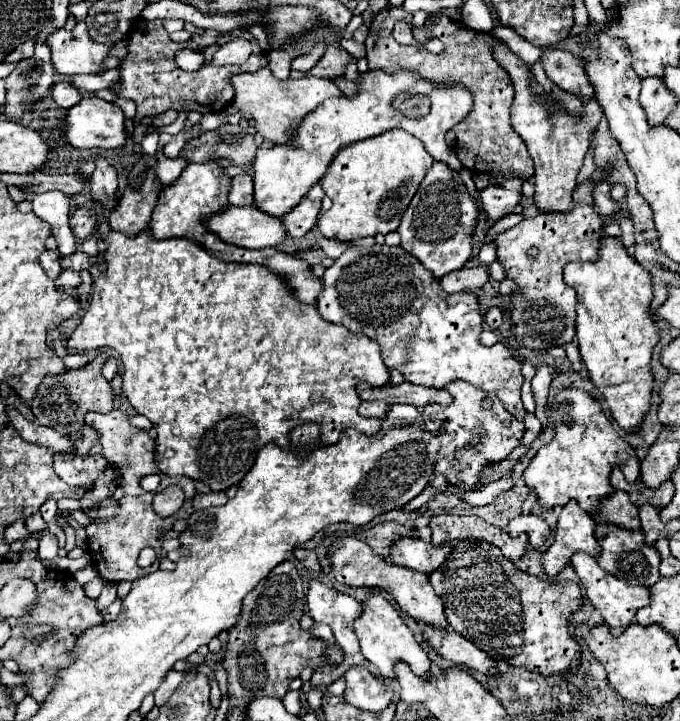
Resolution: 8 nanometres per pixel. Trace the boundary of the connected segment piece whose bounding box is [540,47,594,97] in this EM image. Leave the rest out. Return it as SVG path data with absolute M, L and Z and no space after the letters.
M546 47L540 63L548 75L548 79L558 85L560 89L572 93L572 89L586 89L586 95L590 97L592 85L588 83L588 79L584 79L584 61L564 49L552 49Z

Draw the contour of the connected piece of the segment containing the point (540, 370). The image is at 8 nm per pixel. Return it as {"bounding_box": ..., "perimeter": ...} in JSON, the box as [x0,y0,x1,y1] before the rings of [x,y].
{"bounding_box":[532,363,552,425],"perimeter":[[[540,363],[536,367],[536,375],[532,379],[532,391],[534,391],[534,399],[536,399],[536,417],[540,419],[542,425],[548,425],[548,419],[544,415],[544,407],[546,407],[550,381],[552,381],[552,369],[546,363]]]}

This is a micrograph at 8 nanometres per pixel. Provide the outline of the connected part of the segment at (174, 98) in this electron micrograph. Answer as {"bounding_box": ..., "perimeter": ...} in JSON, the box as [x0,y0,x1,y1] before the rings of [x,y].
{"bounding_box":[114,19,268,123],"perimeter":[[[154,19],[154,21],[146,21],[146,27],[132,27],[130,33],[128,33],[128,55],[120,61],[120,81],[114,83],[114,89],[118,97],[126,97],[126,99],[132,99],[136,103],[136,117],[134,121],[140,123],[142,119],[146,117],[156,117],[168,109],[180,109],[180,103],[186,103],[186,111],[200,111],[200,113],[216,113],[220,109],[224,109],[230,101],[232,101],[232,85],[230,85],[230,77],[234,73],[244,73],[244,71],[256,71],[260,67],[266,67],[268,65],[268,59],[266,59],[266,53],[258,47],[258,43],[254,41],[254,51],[252,55],[248,57],[248,61],[240,67],[234,67],[234,65],[228,65],[228,73],[226,73],[226,67],[213,67],[205,63],[198,71],[184,71],[180,69],[176,63],[174,63],[174,53],[176,53],[176,47],[174,47],[174,41],[168,37],[168,31],[162,27],[162,21],[160,19]]]}

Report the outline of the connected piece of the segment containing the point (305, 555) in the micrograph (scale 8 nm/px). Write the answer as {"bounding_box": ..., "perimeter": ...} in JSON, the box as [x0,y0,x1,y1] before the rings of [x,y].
{"bounding_box":[294,549,320,573],"perimeter":[[[294,549],[294,555],[306,569],[312,569],[312,571],[320,573],[320,563],[318,563],[318,557],[312,549]]]}

